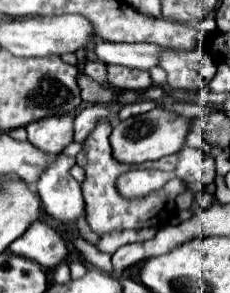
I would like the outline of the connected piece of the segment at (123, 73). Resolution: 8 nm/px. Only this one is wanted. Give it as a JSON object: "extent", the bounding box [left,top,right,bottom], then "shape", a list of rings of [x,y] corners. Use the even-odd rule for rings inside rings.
{"extent":[107,66,153,90],"shape":[[[107,66],[109,74],[109,84],[123,88],[123,90],[147,90],[153,82],[149,72],[145,70],[135,70],[135,68],[127,68],[127,66]]]}

